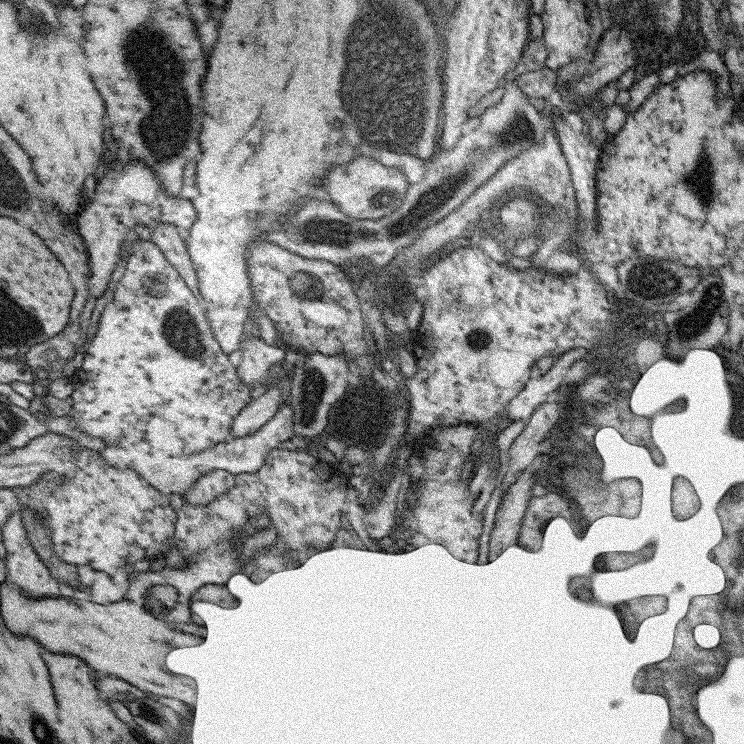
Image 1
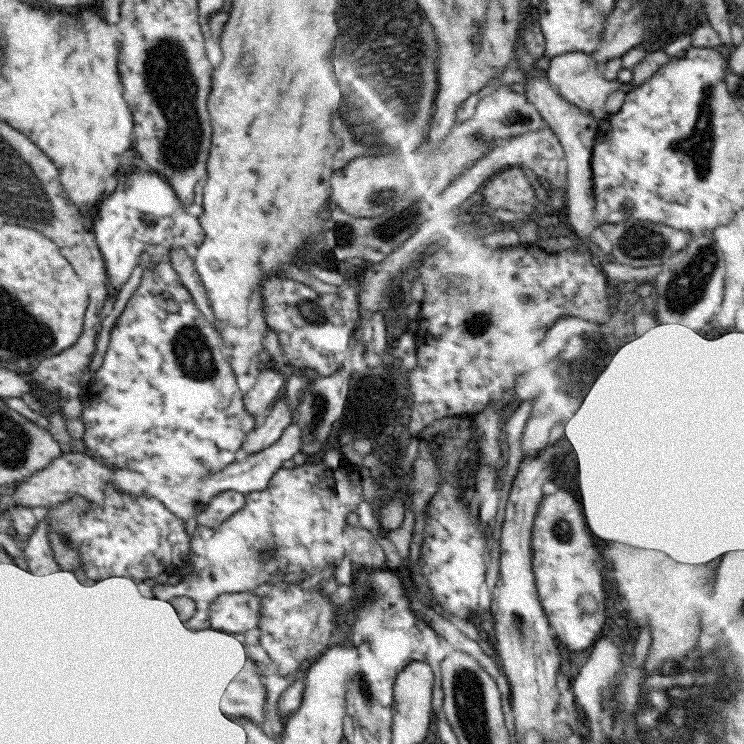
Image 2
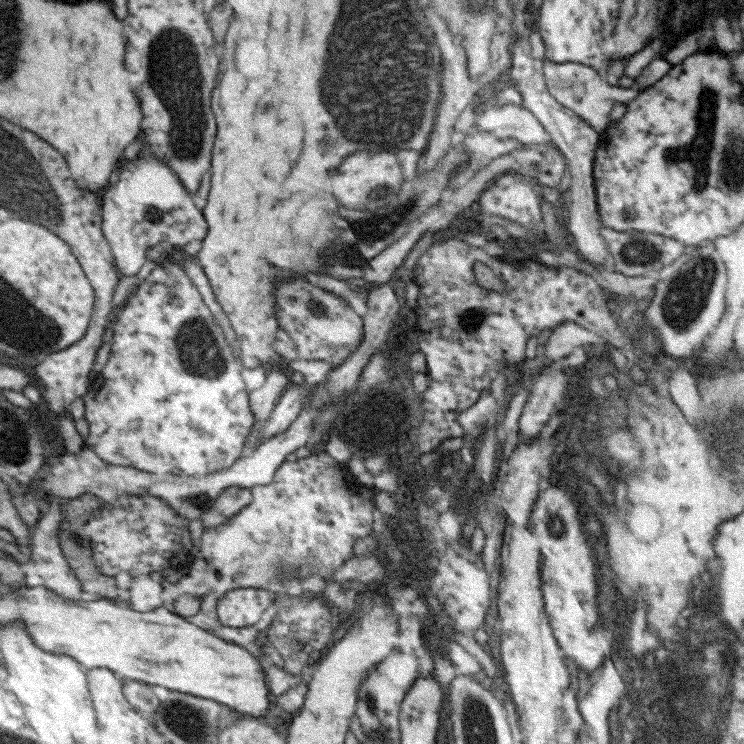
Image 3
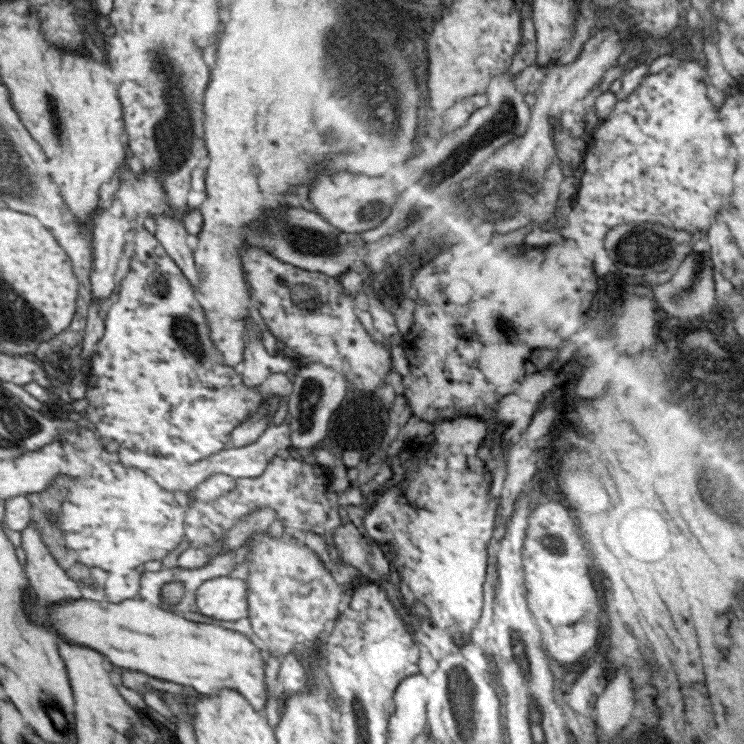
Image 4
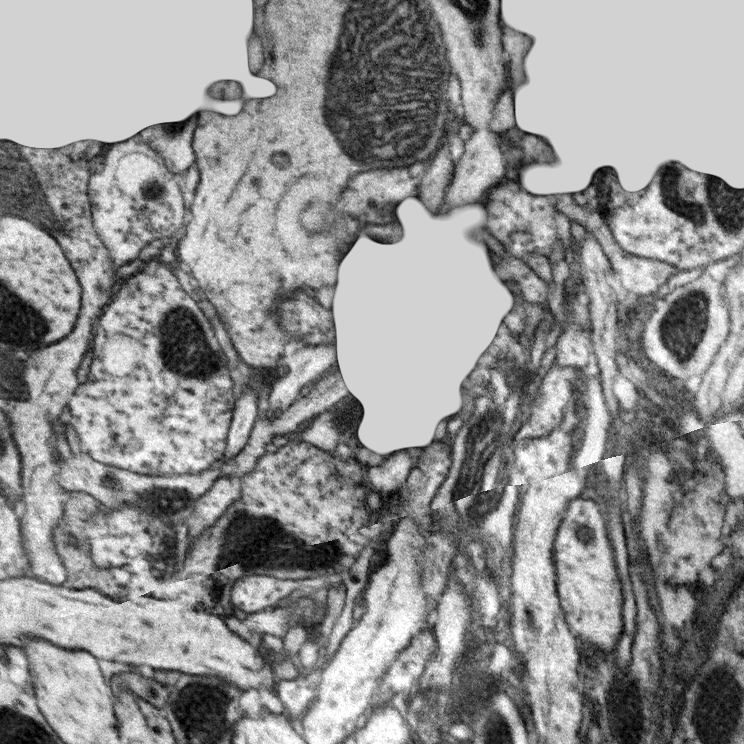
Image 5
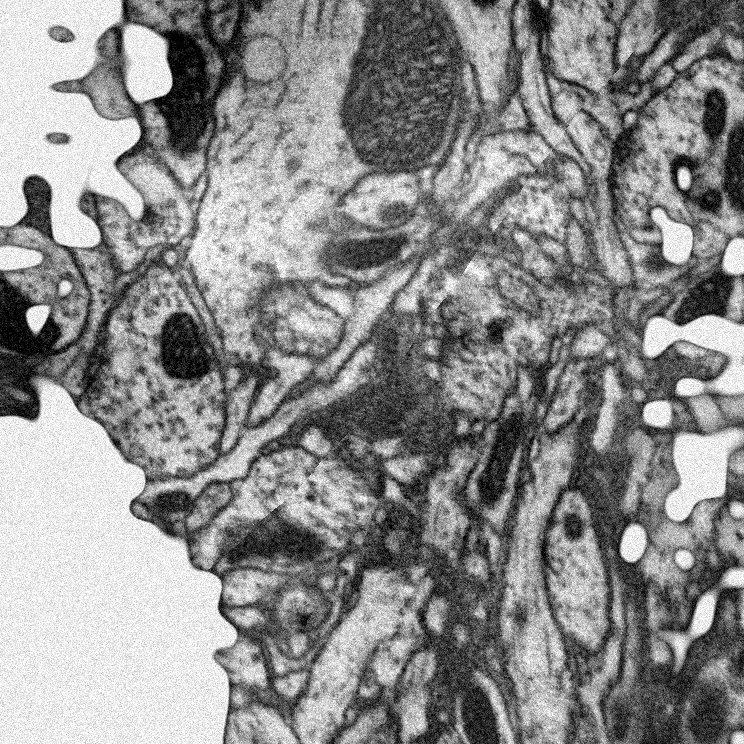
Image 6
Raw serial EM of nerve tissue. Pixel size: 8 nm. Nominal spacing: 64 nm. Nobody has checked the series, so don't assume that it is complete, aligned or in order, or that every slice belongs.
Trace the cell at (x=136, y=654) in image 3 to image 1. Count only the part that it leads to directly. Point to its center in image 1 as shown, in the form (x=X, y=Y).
(x=124, y=642)

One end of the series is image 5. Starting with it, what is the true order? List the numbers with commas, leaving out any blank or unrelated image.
5, 6, 3, 2, 1, 4

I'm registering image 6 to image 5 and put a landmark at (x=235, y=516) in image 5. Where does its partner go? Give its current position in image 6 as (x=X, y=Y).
(x=231, y=520)

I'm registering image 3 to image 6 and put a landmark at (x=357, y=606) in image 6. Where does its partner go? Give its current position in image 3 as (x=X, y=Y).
(x=360, y=628)

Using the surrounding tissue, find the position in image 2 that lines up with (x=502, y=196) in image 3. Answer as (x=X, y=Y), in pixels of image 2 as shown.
(x=504, y=190)

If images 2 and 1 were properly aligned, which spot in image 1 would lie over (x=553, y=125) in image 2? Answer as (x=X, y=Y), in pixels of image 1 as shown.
(x=561, y=146)

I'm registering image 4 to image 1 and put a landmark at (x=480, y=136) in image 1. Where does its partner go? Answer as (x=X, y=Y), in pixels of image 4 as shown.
(x=466, y=136)

